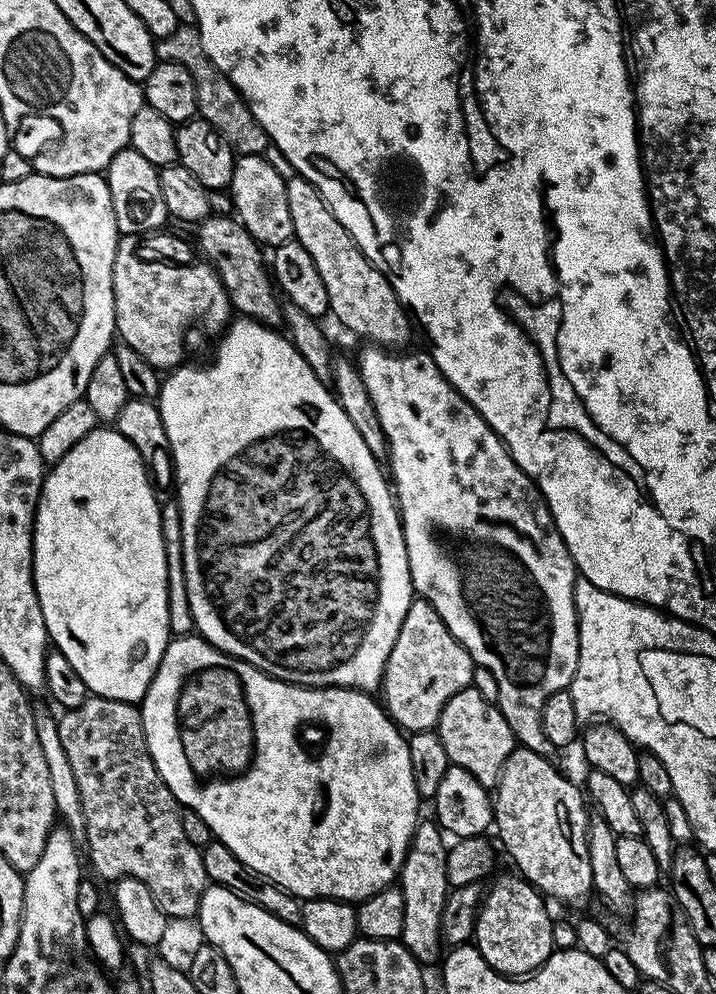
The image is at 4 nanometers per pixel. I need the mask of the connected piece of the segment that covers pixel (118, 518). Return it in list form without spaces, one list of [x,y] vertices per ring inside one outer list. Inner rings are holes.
[[[100,426],[72,447],[70,454],[51,465],[50,471],[44,477],[40,500],[36,504],[36,525],[32,527],[32,577],[36,583],[38,602],[42,606],[42,618],[46,622],[49,641],[54,645],[55,651],[66,654],[70,666],[74,666],[78,678],[86,682],[91,695],[135,705],[143,701],[170,639],[166,602],[166,546],[162,542],[160,521],[162,504],[156,499],[157,493],[148,480],[144,463],[135,446],[126,442],[126,438],[122,438],[120,432],[108,426]]]

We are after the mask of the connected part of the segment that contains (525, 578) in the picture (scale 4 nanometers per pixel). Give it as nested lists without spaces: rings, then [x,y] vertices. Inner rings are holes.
[[[369,343],[360,352],[358,367],[362,382],[366,384],[366,394],[370,394],[370,402],[374,406],[384,437],[388,440],[386,464],[389,464],[387,467],[390,469],[390,480],[394,485],[394,499],[398,505],[400,523],[404,530],[412,587],[419,599],[430,602],[430,606],[438,610],[450,634],[454,634],[458,643],[471,654],[473,665],[490,670],[490,674],[494,674],[498,682],[500,713],[506,718],[506,722],[510,722],[510,730],[516,735],[517,741],[523,747],[551,757],[554,752],[553,746],[546,738],[546,734],[542,734],[542,702],[546,702],[550,694],[565,691],[571,685],[578,666],[580,631],[576,625],[574,602],[574,586],[578,579],[576,564],[572,560],[572,555],[566,550],[566,542],[556,528],[554,518],[550,514],[547,502],[544,501],[543,494],[536,486],[536,481],[517,466],[499,434],[480,417],[473,404],[440,373],[431,354],[427,351],[408,351],[395,352],[381,348],[379,344]]]

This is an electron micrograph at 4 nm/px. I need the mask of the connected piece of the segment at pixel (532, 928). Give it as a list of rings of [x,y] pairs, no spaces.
[[[500,876],[492,884],[492,889],[487,889],[482,903],[476,913],[476,931],[474,933],[474,946],[486,958],[486,962],[495,972],[501,972],[503,976],[523,978],[536,969],[541,968],[554,949],[552,947],[552,922],[553,917],[548,916],[548,908],[545,897],[537,889],[533,888],[523,876]]]

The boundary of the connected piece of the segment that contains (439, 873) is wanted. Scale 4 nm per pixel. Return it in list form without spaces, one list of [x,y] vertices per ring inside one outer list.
[[[421,819],[410,838],[408,853],[404,859],[404,864],[400,867],[398,877],[398,887],[402,890],[402,898],[406,901],[406,922],[404,923],[402,943],[408,947],[410,954],[414,954],[414,958],[424,966],[429,966],[428,964],[434,963],[436,959],[437,963],[442,956],[440,919],[442,918],[442,906],[446,902],[450,891],[448,879],[446,878],[446,858],[448,857],[449,845],[444,844],[444,839],[446,839],[445,833],[435,819]]]

